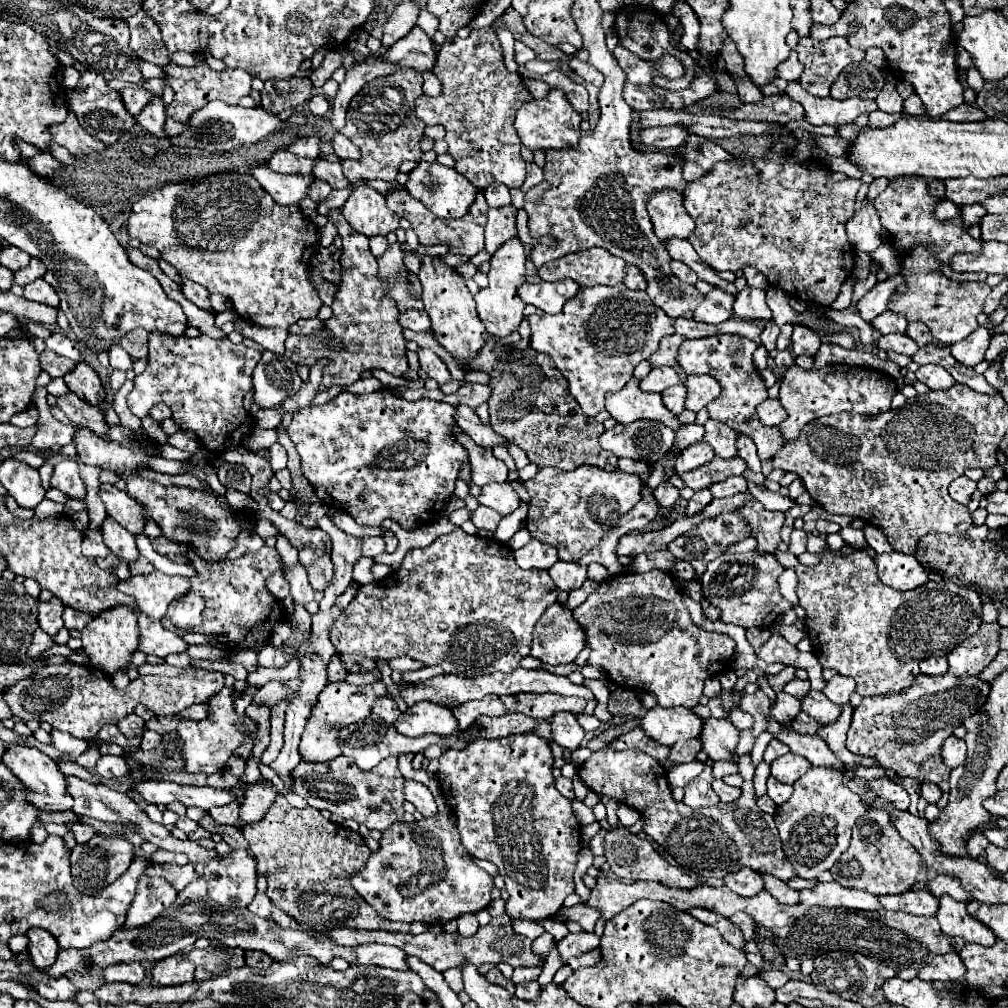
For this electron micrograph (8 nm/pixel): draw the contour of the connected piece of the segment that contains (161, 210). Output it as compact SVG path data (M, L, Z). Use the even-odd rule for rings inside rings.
M224 172L166 184L132 206L128 234L158 248L182 278L208 288L208 292L220 292L232 302L236 314L254 324L290 328L300 318L316 318L322 306L318 290L308 280L310 256L318 246L318 228L304 218L298 206L278 206L250 174Z

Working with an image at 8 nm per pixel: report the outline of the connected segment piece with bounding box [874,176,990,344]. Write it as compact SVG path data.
M914 176L892 180L888 188L874 198L880 222L892 238L892 248L898 252L900 276L904 278L904 290L894 292L890 310L902 314L908 322L924 322L936 340L954 344L978 328L976 316L982 312L990 286L986 282L952 282L942 274L942 266L950 264L956 254L980 252L982 240L974 240L964 230L962 216L942 224L934 216L934 204L938 204L938 198L930 196L928 182Z

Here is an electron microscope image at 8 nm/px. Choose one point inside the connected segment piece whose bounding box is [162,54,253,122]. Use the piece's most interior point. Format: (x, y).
(193, 88)

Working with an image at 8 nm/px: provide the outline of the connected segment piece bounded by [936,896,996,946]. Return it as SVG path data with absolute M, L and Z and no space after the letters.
M942 896L936 920L942 926L942 932L948 936L960 936L966 942L976 942L982 946L992 946L996 942L994 932L990 932L990 928L986 928L980 920L974 920L966 912L966 904L950 900L950 896Z

